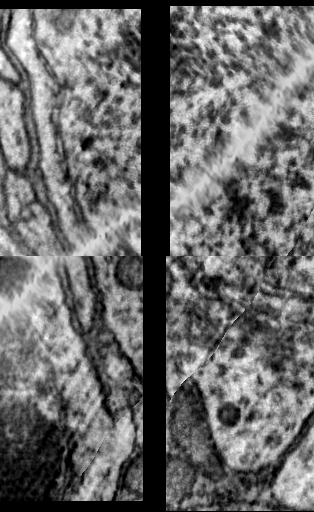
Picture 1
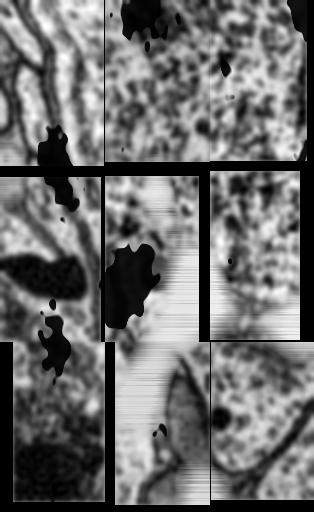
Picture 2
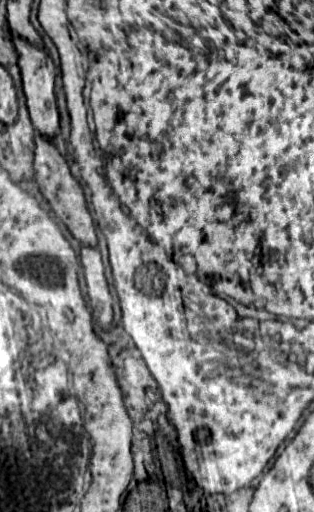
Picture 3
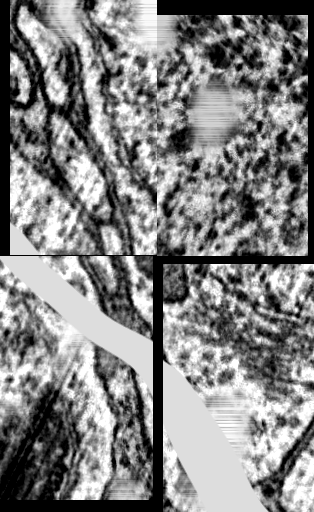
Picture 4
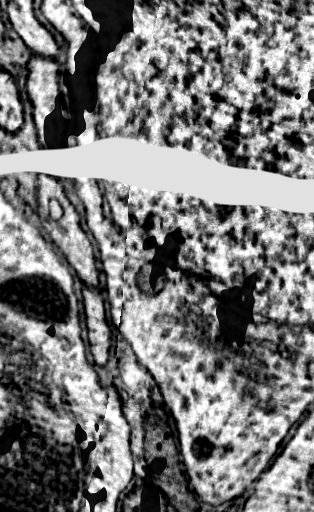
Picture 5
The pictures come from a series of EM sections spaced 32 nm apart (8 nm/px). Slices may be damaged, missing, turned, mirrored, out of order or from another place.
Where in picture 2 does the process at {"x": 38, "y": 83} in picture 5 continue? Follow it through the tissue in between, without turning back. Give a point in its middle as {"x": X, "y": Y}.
{"x": 36, "y": 122}

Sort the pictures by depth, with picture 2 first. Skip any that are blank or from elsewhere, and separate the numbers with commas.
2, 5, 1, 3, 4

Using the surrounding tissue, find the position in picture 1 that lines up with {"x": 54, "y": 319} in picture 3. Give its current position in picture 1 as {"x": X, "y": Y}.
{"x": 34, "y": 313}

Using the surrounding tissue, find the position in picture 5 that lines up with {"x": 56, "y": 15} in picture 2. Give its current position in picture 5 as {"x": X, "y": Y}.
{"x": 73, "y": 2}

